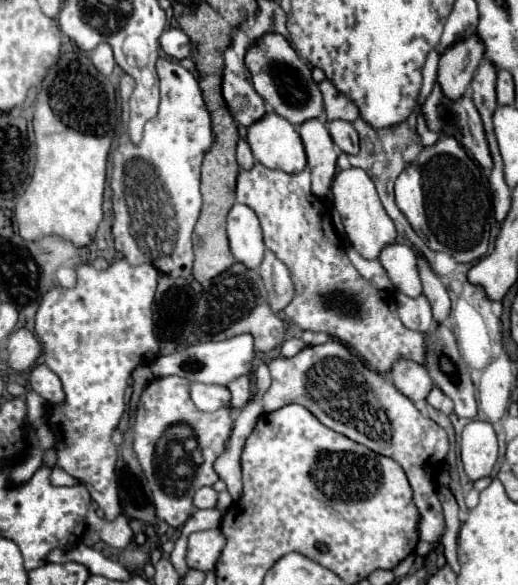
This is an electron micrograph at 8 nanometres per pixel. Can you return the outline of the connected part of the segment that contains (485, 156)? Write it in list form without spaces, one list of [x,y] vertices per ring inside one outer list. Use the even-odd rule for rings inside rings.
[[[435,83],[431,95],[425,99],[425,103],[421,105],[421,115],[427,123],[427,127],[439,135],[449,135],[449,137],[455,137],[459,141],[459,145],[463,149],[467,149],[483,169],[491,169],[493,167],[493,161],[491,161],[491,155],[489,155],[489,147],[487,147],[487,141],[485,141],[485,131],[483,131],[483,123],[481,123],[481,117],[479,117],[479,111],[473,103],[473,99],[469,95],[463,95],[459,99],[447,99],[439,87],[439,83]]]

